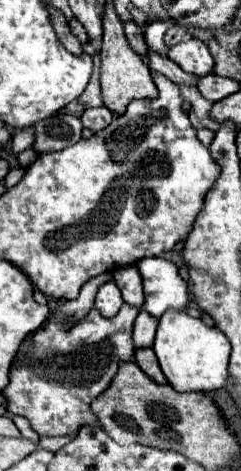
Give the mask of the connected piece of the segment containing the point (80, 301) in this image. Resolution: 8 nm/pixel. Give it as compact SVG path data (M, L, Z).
M103 273L103 275L95 277L95 279L91 279L87 285L83 285L83 289L81 289L81 293L79 293L77 299L65 301L65 303L57 309L59 317L67 317L67 319L71 319L71 315L73 315L75 319L85 317L87 311L93 307L93 299L95 299L95 295L97 295L99 285L103 285L103 283L107 283L107 281L111 281L111 273Z

